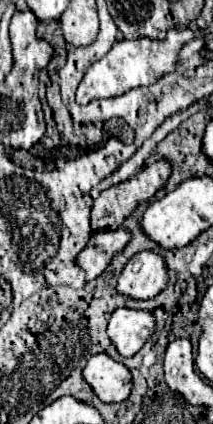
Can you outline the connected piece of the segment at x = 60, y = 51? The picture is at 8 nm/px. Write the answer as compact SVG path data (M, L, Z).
M41 21L39 27L37 27L37 33L39 33L39 37L43 37L43 39L53 47L53 51L55 51L55 55L53 55L53 59L51 59L51 63L49 63L47 69L57 71L57 69L63 67L65 61L67 61L67 43L65 43L65 37L63 37L63 31L61 31L59 23L57 23L57 21L51 21L51 23Z

